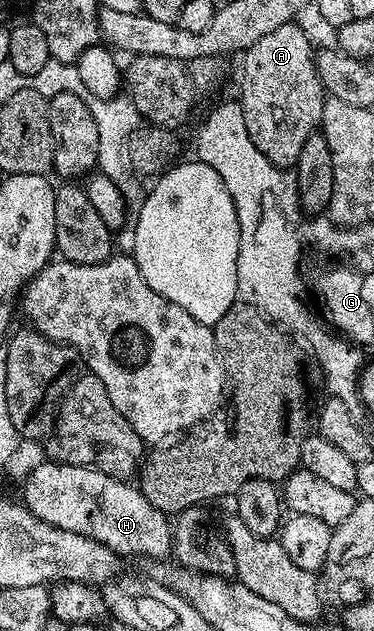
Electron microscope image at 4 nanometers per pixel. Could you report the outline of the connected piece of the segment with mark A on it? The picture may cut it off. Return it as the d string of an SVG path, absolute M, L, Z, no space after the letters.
M297 22L280 25L280 29L272 29L272 33L260 37L256 45L252 45L241 56L242 59L242 123L244 134L252 137L256 149L272 161L272 165L283 169L295 166L300 157L300 149L304 141L314 131L319 130L327 94L322 89L322 82L314 64L315 48L310 48L310 39L306 31L298 27Z

